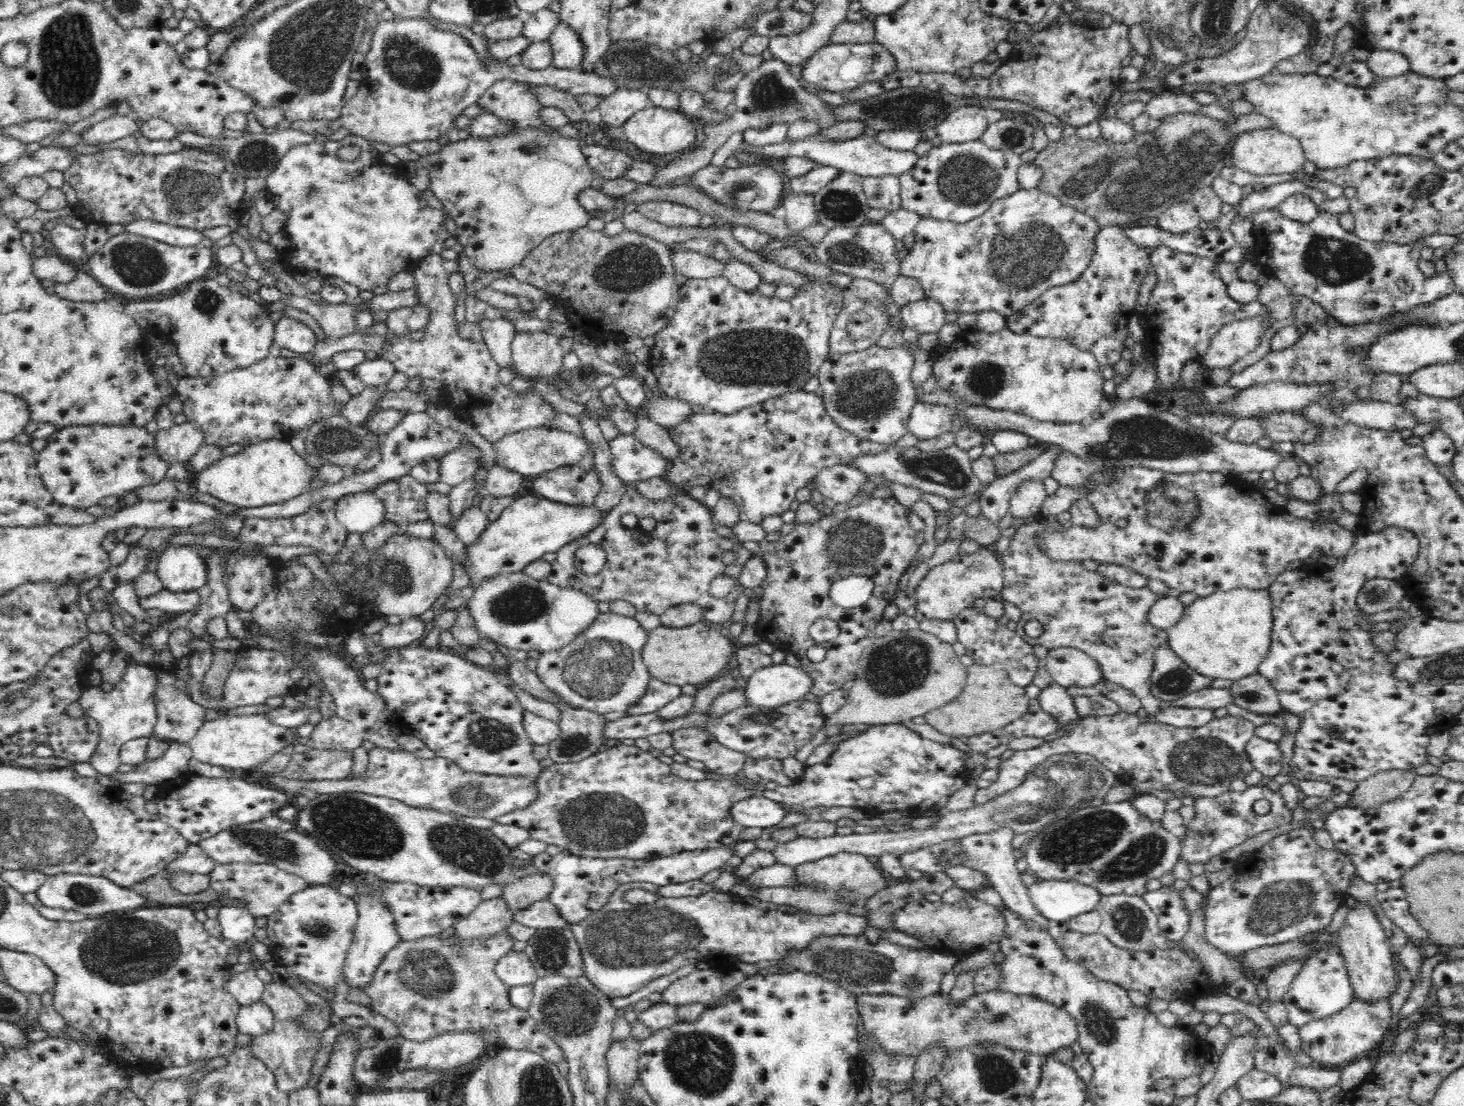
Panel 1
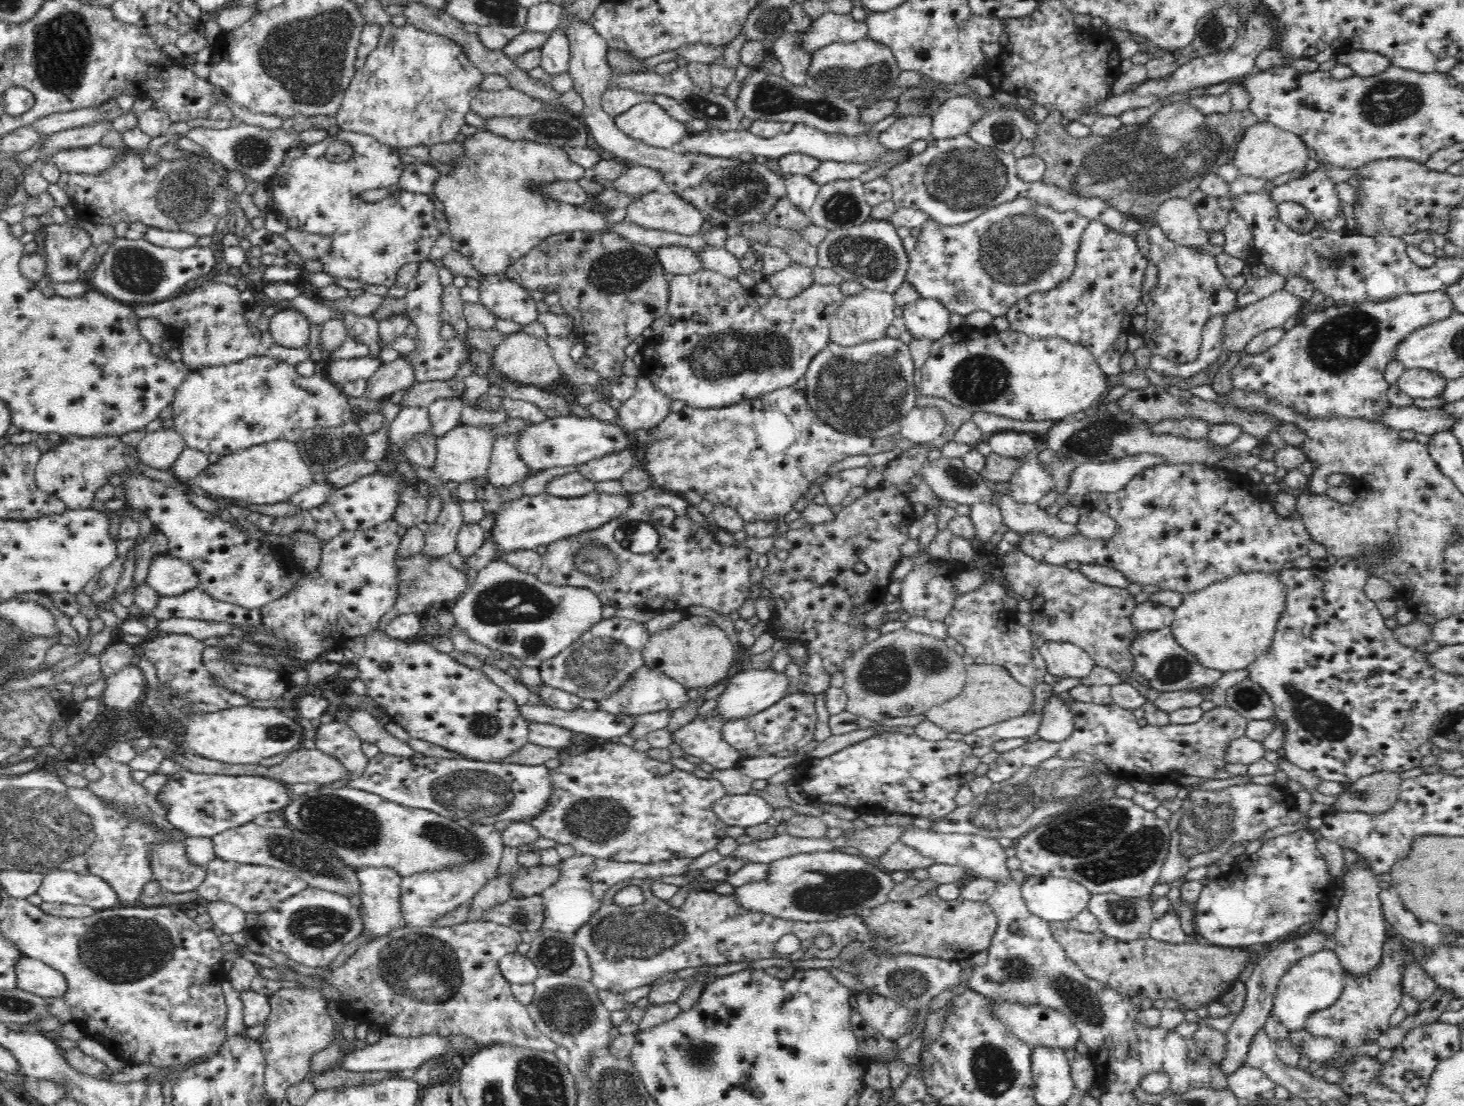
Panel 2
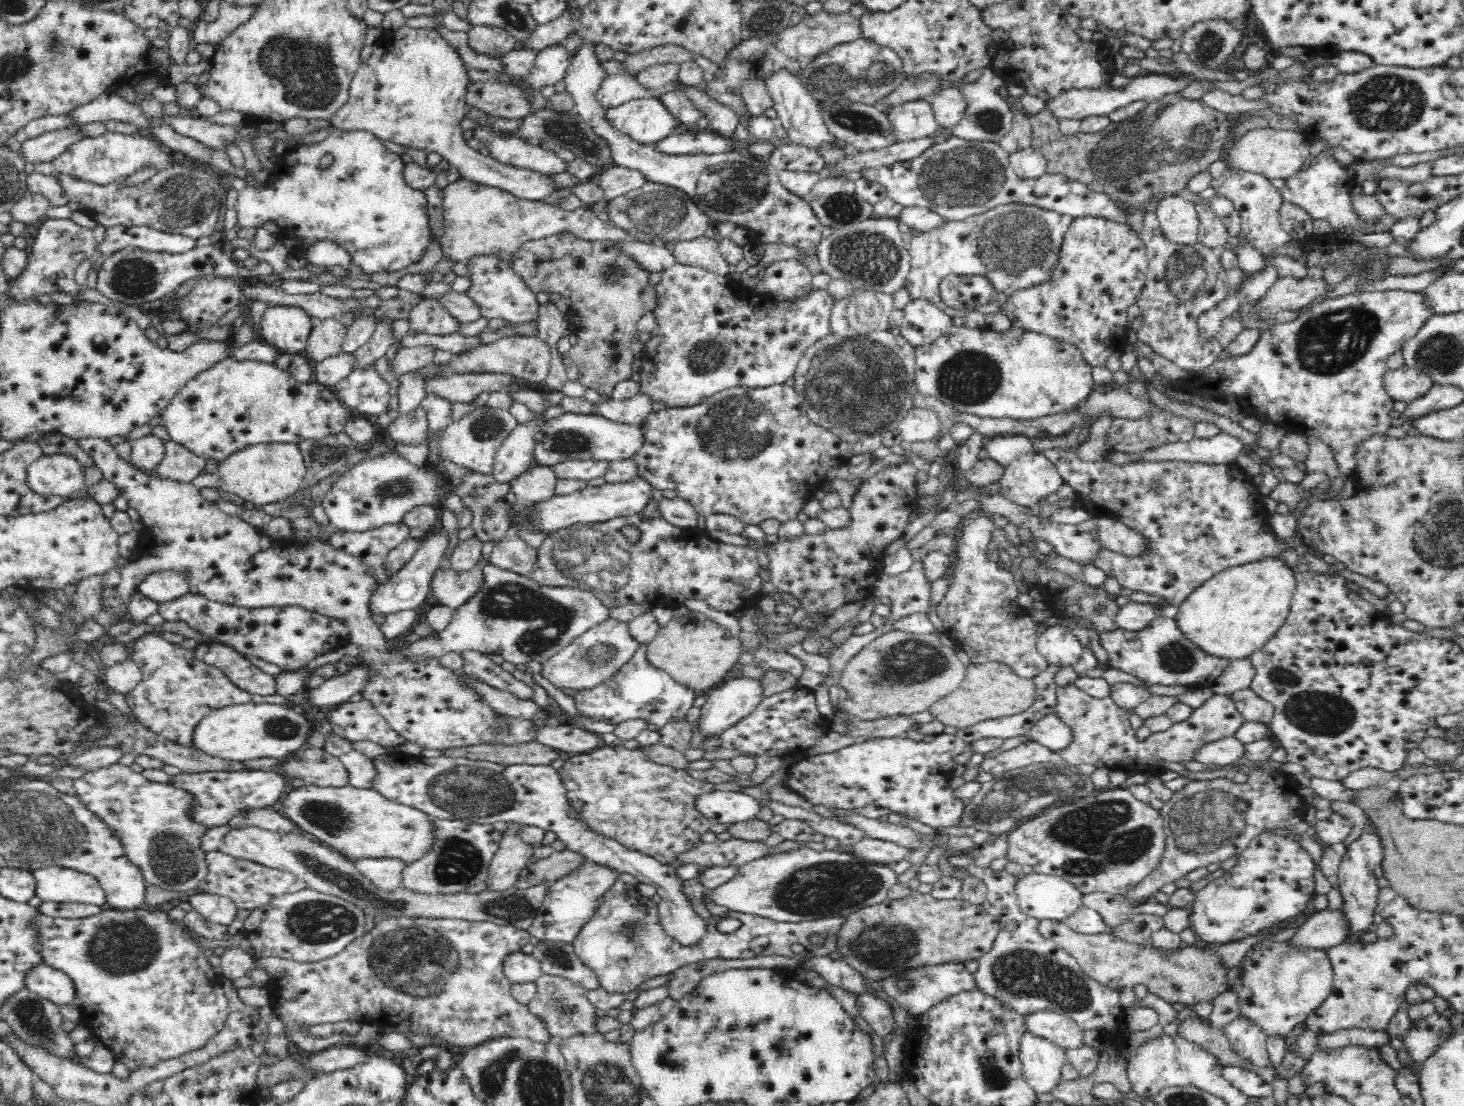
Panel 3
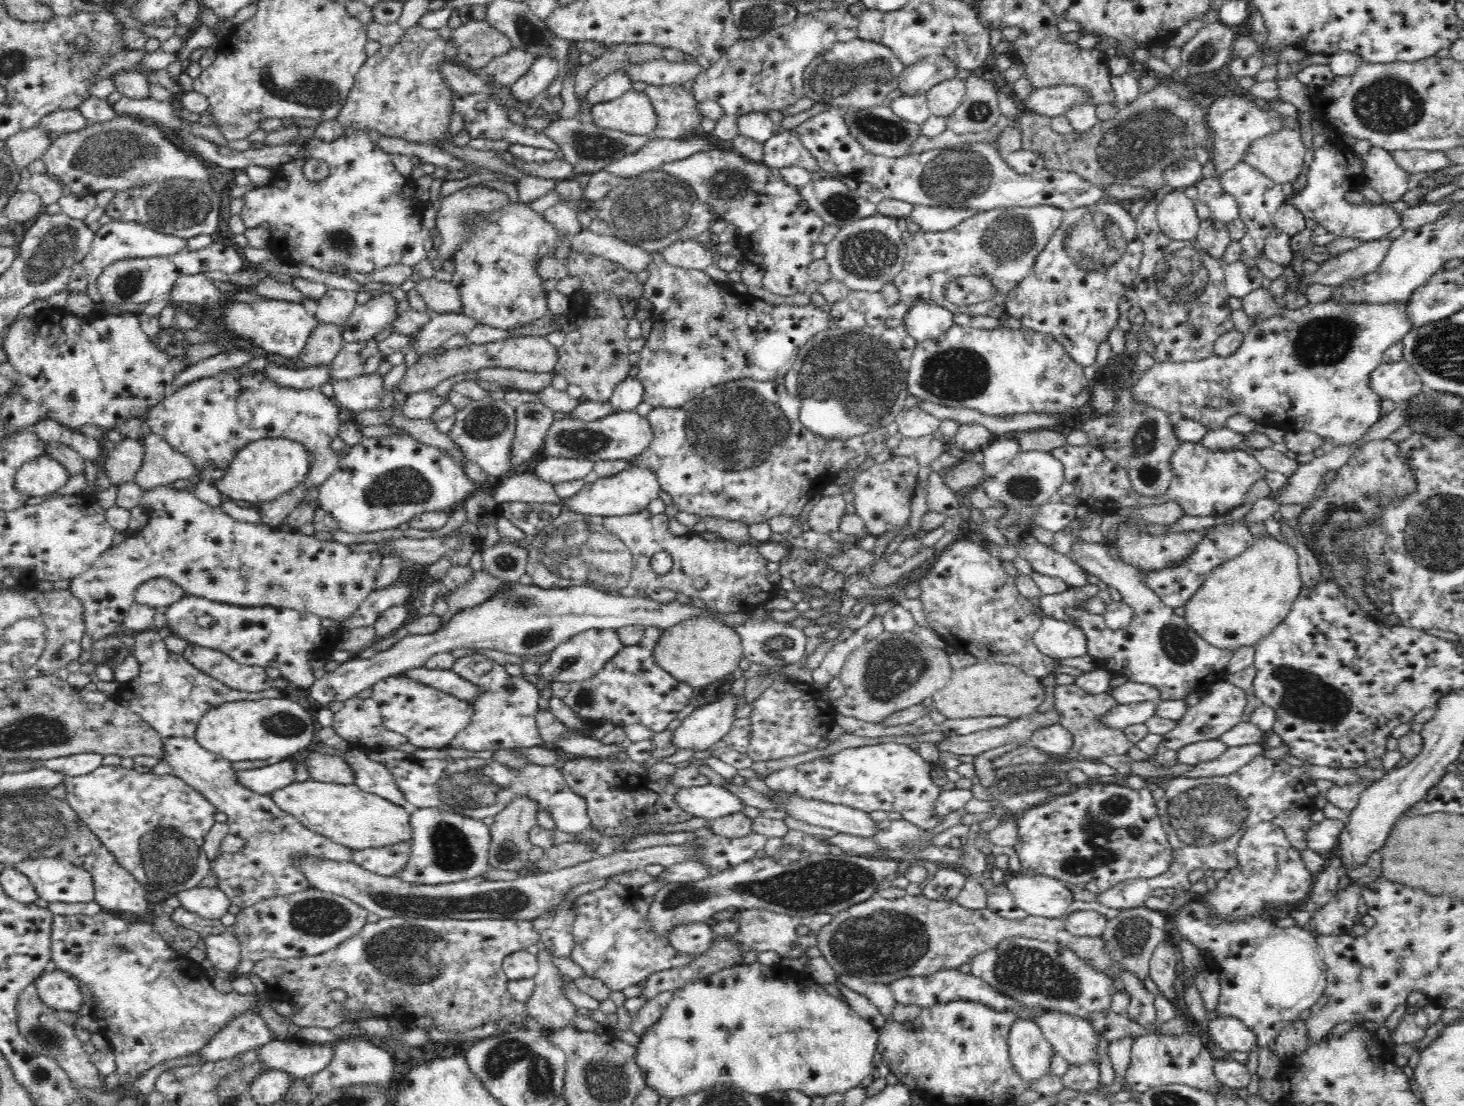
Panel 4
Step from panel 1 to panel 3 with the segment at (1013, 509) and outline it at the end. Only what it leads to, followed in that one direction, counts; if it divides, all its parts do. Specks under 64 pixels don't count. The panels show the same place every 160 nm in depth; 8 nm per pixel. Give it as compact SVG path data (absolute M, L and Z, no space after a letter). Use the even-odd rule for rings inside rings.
M1035 452L1012 460L997 483L1002 498L1022 508L1037 506L1065 484L1057 467L1042 453Z

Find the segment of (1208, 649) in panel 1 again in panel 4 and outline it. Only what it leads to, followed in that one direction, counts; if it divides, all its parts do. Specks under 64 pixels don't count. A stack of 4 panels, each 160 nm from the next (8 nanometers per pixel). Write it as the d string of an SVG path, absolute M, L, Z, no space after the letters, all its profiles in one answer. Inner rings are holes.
M1271 535L1255 537L1254 542L1234 558L1220 563L1203 586L1185 604L1186 621L1206 641L1217 647L1230 648L1254 645L1265 634L1270 634L1291 611L1291 608L1303 590L1299 556L1294 547Z

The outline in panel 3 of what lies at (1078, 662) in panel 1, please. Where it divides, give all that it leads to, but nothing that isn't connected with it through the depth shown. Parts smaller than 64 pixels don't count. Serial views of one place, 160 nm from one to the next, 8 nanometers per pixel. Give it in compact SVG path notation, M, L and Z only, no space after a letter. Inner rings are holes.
M1056 623L1037 638L1037 649L1048 661L1048 664L1074 667L1082 656L1084 646L1078 640L1076 633Z

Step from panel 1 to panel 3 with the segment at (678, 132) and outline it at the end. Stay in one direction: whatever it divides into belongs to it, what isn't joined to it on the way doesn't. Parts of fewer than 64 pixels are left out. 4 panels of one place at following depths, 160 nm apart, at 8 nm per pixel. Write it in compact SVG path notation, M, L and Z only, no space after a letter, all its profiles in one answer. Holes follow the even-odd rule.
M634 98L605 110L606 120L619 133L647 144L657 143L673 132L675 118L656 98Z

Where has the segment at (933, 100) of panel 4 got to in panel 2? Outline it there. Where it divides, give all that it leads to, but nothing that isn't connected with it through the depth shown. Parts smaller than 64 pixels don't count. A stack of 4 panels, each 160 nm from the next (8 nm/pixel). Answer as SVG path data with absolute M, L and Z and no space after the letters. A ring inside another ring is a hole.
M951 95L942 102L940 110L933 114L931 134L938 140L965 135L981 113L972 98Z

